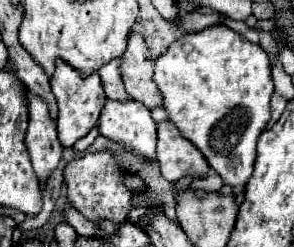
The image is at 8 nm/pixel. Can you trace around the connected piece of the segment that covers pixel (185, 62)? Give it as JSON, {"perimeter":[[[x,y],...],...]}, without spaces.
{"perimeter":[[[224,24],[208,26],[206,30],[180,36],[168,46],[166,54],[156,58],[154,82],[160,88],[164,108],[180,134],[188,138],[198,150],[202,150],[208,164],[232,188],[232,194],[242,194],[254,170],[256,140],[270,120],[270,98],[274,94],[274,82],[266,52]]]}

